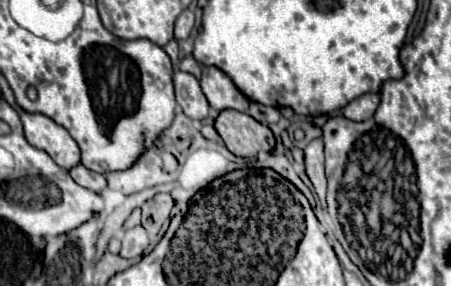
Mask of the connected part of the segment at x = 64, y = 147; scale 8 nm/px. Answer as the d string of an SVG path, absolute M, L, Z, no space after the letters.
M17 110L25 128L25 138L31 146L45 150L61 168L71 170L81 164L81 152L69 132L43 114L27 114Z

